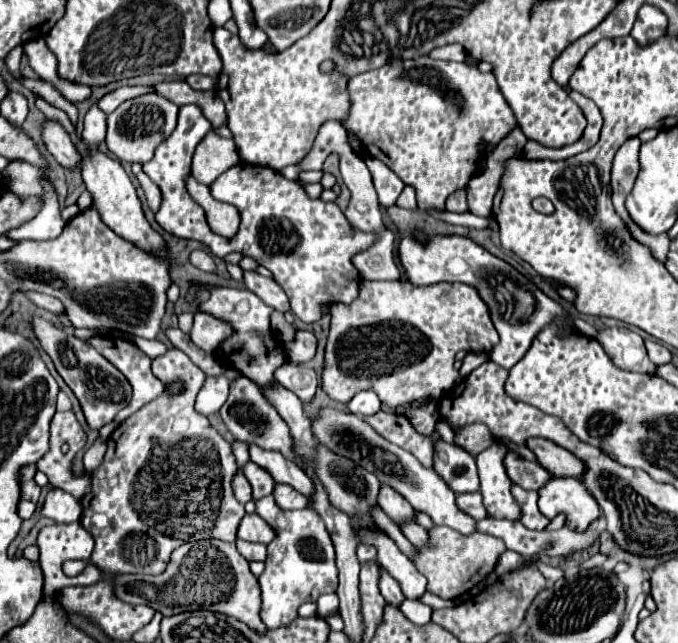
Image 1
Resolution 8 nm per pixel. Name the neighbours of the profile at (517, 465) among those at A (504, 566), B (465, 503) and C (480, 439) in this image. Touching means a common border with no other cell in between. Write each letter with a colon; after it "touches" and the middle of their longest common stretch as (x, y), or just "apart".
A: apart
B: apart
C: apart

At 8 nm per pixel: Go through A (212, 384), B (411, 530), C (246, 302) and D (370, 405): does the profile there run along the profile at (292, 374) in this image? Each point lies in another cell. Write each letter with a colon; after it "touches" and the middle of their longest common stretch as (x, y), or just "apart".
A: apart
B: apart
C: touches (276, 370)
D: apart

